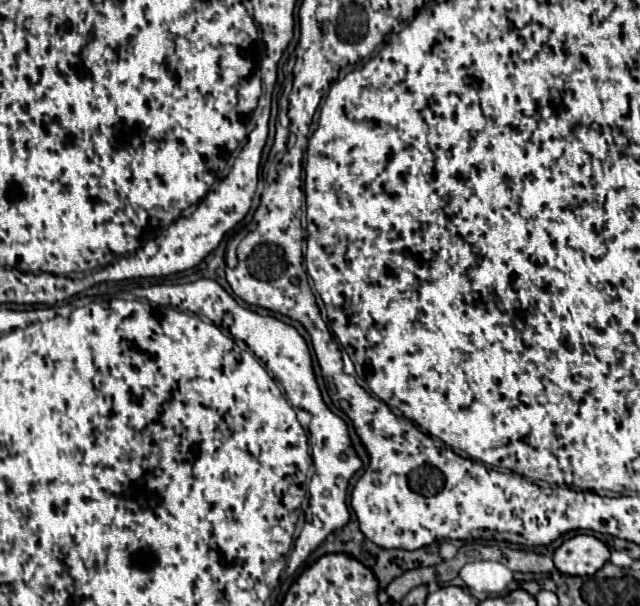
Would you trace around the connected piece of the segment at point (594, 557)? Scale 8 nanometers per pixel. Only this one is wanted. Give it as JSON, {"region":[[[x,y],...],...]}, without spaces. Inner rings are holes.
{"region":[[[574,535],[554,551],[554,565],[568,575],[596,573],[610,559],[610,549],[594,535]]]}

